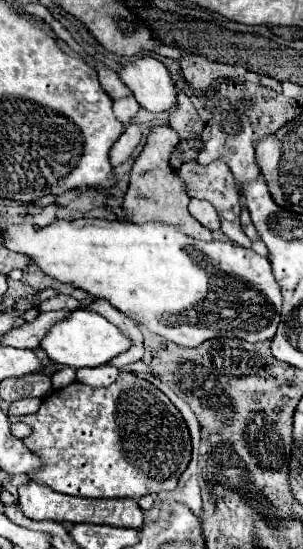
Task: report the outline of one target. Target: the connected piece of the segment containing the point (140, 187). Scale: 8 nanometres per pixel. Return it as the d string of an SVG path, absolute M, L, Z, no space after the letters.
M168 125L152 127L146 139L146 145L138 159L134 161L134 167L130 171L130 187L124 197L124 209L130 215L130 221L144 223L144 221L156 221L164 225L176 225L182 233L188 233L188 237L196 237L200 241L212 241L212 231L200 225L190 213L188 213L188 201L190 197L184 191L184 185L180 185L180 177L174 169L170 169L168 159L174 147L178 145L178 133Z

